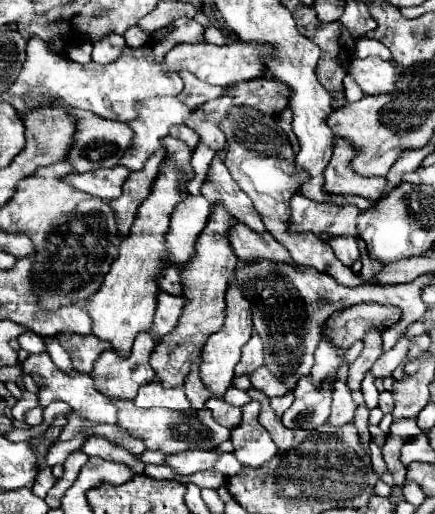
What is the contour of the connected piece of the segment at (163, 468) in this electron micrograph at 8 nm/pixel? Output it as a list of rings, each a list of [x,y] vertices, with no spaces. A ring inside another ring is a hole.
[[[146,465],[144,475],[154,477],[154,479],[166,479],[166,481],[178,479],[178,475],[176,475],[168,465]]]

